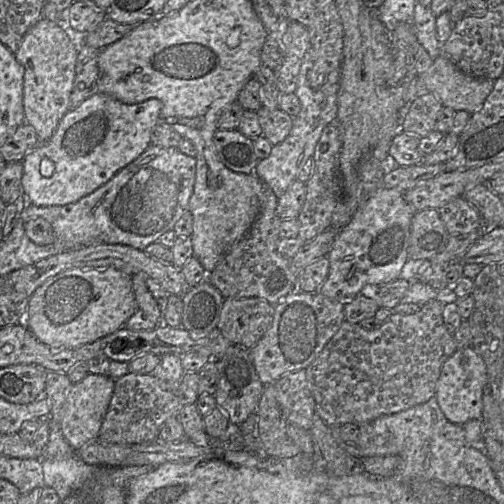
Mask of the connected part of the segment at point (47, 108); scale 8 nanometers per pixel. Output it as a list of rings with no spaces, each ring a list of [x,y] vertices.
[[[40,18],[25,34],[14,54],[24,68],[23,107],[25,122],[31,125],[40,142],[47,141],[69,110],[70,94],[75,79],[78,49],[56,22]]]

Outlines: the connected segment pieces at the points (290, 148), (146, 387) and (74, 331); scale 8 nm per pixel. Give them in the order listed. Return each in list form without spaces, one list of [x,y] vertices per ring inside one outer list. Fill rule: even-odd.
[[[311,46],[306,51],[298,75],[295,95],[301,103],[299,114],[293,119],[293,127],[286,139],[272,147],[269,156],[259,160],[254,174],[267,184],[275,195],[280,198],[289,187],[297,180],[299,172],[308,160],[311,160],[315,147],[323,130],[337,118],[338,115],[338,92],[340,83],[331,86],[324,85],[321,90],[314,90],[308,82],[308,72],[313,66],[313,51]]]
[[[127,374],[115,379],[113,395],[102,422],[97,438],[102,441],[116,444],[135,444],[154,442],[163,423],[171,418],[178,417],[183,405],[175,393],[163,389],[152,374]]]
[[[113,267],[74,268],[49,278],[29,296],[25,325],[50,348],[76,348],[123,327],[135,310],[130,276]]]

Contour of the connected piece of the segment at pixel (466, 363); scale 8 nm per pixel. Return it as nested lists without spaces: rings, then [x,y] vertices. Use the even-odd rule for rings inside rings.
[[[472,348],[457,349],[443,364],[437,381],[435,397],[448,421],[464,425],[470,420],[481,419],[483,389],[488,379],[487,367],[482,357]]]

